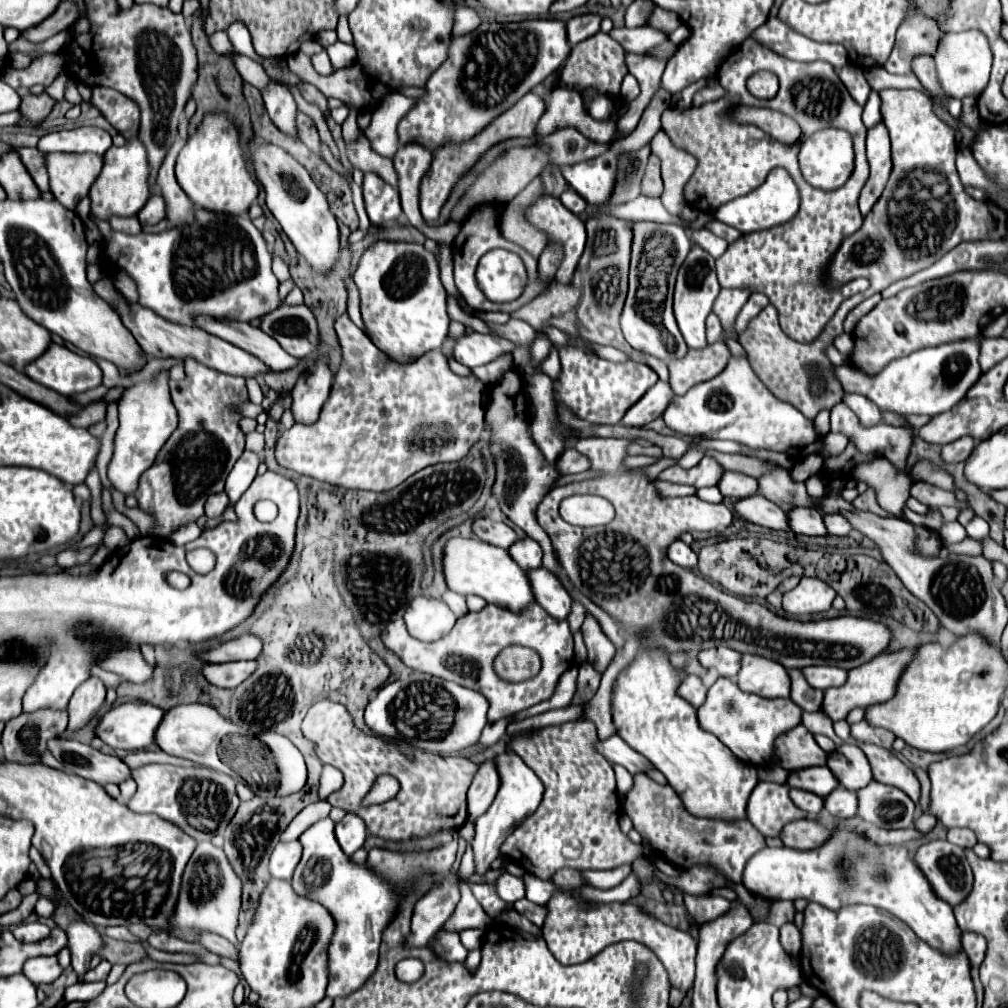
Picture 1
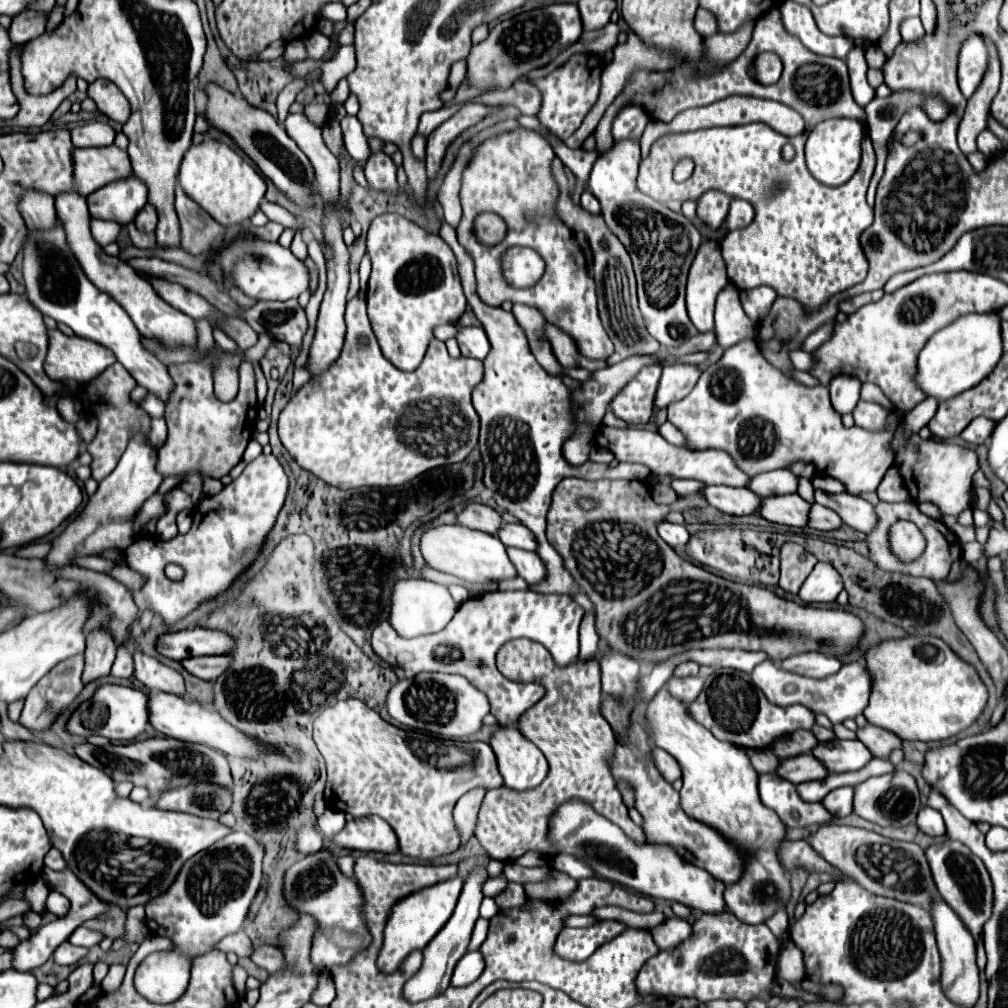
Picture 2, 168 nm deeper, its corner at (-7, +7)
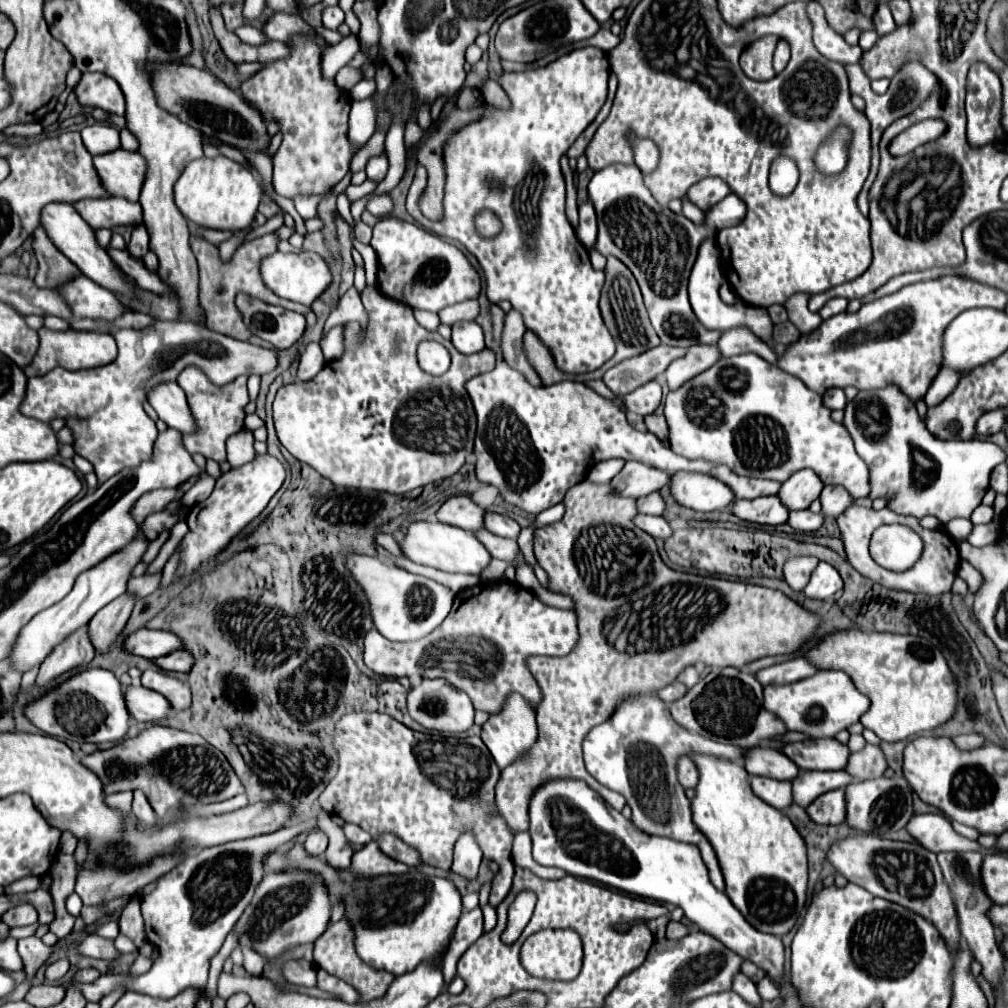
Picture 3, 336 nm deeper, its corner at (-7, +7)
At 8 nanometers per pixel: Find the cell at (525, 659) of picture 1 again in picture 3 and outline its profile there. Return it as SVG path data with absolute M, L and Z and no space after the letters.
M583 480L565 494L563 502L567 508L565 516L559 522L547 524L533 532L533 554L537 564L547 572L549 590L573 600L579 640L577 648L573 648L569 656L533 656L527 662L543 692L541 704L537 704L539 738L533 744L533 750L517 760L517 764L509 764L509 768L501 772L495 788L497 810L513 832L529 830L529 798L539 784L551 778L581 778L615 810L625 806L625 798L619 792L605 788L587 774L581 752L581 742L587 732L593 726L609 720L609 716L613 716L613 708L617 708L625 696L653 694L675 682L687 666L695 666L697 662L719 668L743 668L745 664L763 656L799 652L801 644L813 636L813 630L819 624L815 614L803 610L779 590L735 580L685 574L667 568L657 554L655 540L633 524L633 516L637 514L635 500L611 496L609 484L597 486Z

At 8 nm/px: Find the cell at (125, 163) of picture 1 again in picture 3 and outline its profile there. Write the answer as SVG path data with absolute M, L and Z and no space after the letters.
M87 198L73 204L79 216L91 226L91 228L115 228L121 224L141 224L143 214L141 206L133 204L125 198Z

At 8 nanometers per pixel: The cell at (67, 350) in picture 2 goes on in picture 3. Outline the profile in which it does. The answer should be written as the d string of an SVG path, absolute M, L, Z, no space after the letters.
M41 328L39 332L39 350L33 356L33 362L25 366L27 376L43 376L55 366L63 366L67 370L81 370L81 368L95 368L109 364L117 358L117 344L111 334L107 332L81 332L81 330L65 330L55 332Z

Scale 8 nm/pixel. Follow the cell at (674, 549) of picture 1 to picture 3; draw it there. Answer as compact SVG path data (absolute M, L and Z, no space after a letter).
M637 514L633 518L633 524L637 524L641 530L649 532L653 538L661 538L667 540L671 536L671 528L667 524L665 518L661 516L649 516L649 514Z

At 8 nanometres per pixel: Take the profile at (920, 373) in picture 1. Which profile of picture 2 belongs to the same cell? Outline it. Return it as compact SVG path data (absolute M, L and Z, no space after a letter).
M967 314L933 334L919 354L915 384L927 396L943 402L973 386L977 386L999 362L1001 348L1001 320L997 314Z

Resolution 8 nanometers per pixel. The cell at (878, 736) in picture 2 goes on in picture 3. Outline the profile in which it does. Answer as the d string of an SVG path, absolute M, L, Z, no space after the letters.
M867 744L861 752L849 756L849 764L843 770L849 772L853 780L871 780L883 776L885 768L887 764L881 748Z

